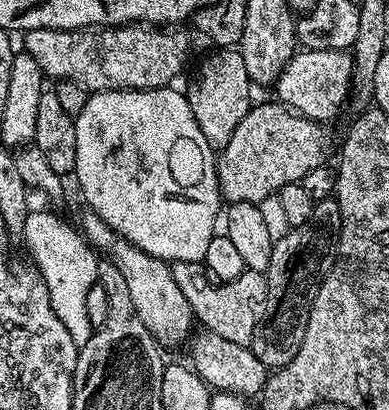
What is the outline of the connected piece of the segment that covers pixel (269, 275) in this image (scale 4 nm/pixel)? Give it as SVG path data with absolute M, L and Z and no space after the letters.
M334 197L315 202L311 216L303 224L290 227L281 239L274 241L271 263L264 272L266 304L256 333L252 333L252 341L248 344L267 369L288 365L288 361L300 353L300 341L304 341L304 329L308 329L312 301L336 261L339 241L340 205Z

